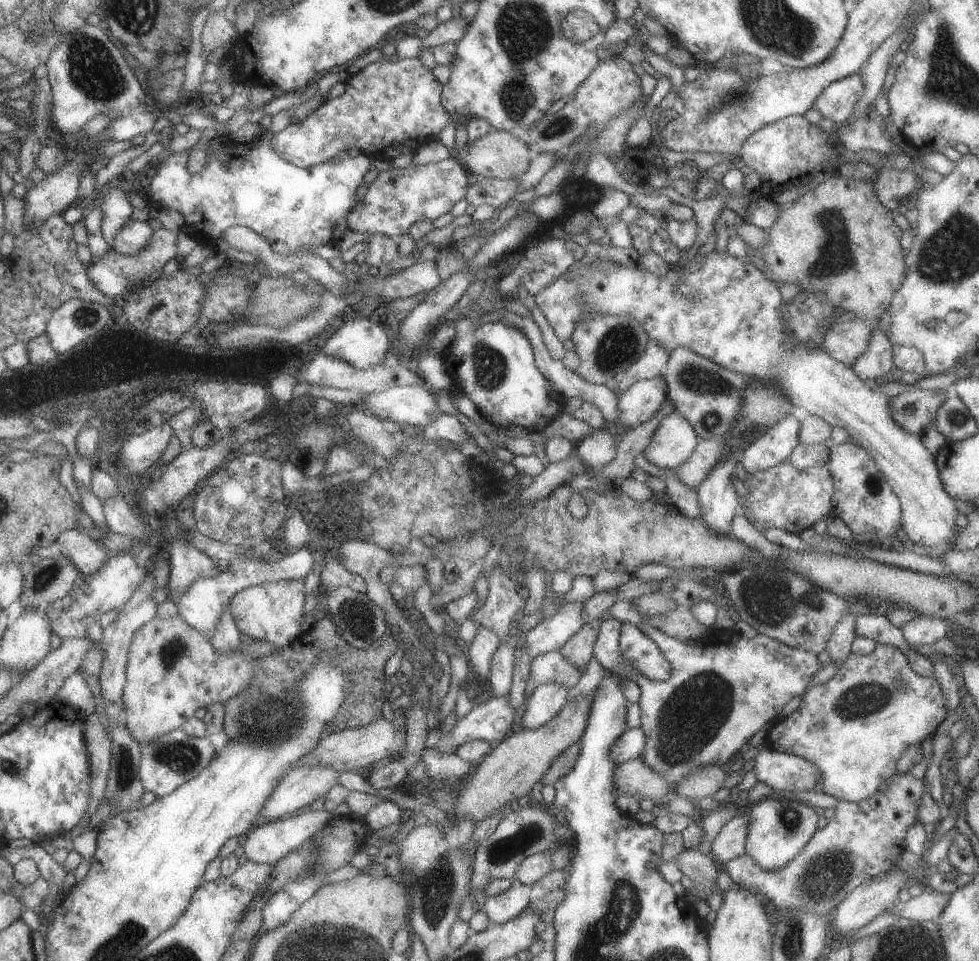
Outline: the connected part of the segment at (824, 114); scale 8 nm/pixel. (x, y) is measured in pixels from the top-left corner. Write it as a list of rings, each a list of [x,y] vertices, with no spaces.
[[[851,74],[847,78],[841,78],[833,84],[829,84],[811,104],[809,112],[817,112],[821,120],[843,124],[857,104],[857,98],[861,96],[861,80],[859,74]]]

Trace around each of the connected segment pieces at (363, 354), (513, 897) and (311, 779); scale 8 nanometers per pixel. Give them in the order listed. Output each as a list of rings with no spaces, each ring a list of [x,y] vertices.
[[[347,318],[347,324],[339,328],[319,352],[343,358],[361,370],[369,370],[383,364],[389,348],[389,336],[385,336],[379,322],[371,322],[369,318]]]
[[[513,880],[511,888],[507,892],[501,892],[493,898],[485,898],[481,910],[489,918],[489,928],[501,926],[501,924],[517,918],[521,912],[525,912],[525,908],[529,906],[529,892],[531,892],[531,886],[525,886],[525,884]]]
[[[327,766],[291,770],[265,802],[261,810],[261,820],[271,822],[303,812],[313,800],[323,798],[335,784],[339,784],[339,772]]]

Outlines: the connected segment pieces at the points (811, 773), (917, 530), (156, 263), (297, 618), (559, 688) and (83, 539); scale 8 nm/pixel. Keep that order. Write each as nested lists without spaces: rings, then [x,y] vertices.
[[[759,746],[753,756],[753,774],[757,782],[771,790],[811,790],[817,784],[817,770],[803,758],[777,752],[773,746]]]
[[[709,246],[697,254],[701,254],[699,262],[695,262],[695,256],[687,256],[685,250],[683,254],[679,254],[679,260],[675,264],[667,264],[669,268],[661,278],[641,268],[641,264],[625,266],[621,262],[601,262],[589,266],[579,262],[565,274],[561,274],[555,282],[531,296],[531,306],[535,306],[543,314],[545,322],[559,340],[571,338],[573,330],[583,320],[595,316],[635,320],[647,336],[647,346],[661,346],[669,352],[669,356],[677,352],[677,348],[685,348],[691,354],[703,356],[721,368],[755,380],[763,388],[775,388],[791,406],[803,408],[805,412],[809,412],[809,416],[817,416],[833,428],[843,428],[849,434],[849,442],[867,450],[869,458],[873,460],[885,482],[889,482],[889,488],[901,504],[901,530],[907,534],[909,546],[919,546],[923,554],[931,552],[933,558],[949,550],[949,544],[955,540],[959,530],[955,524],[955,518],[959,514],[955,512],[955,500],[943,488],[939,464],[935,460],[939,456],[933,456],[921,444],[923,434],[909,432],[907,428],[899,426],[897,420],[891,416],[889,404],[897,396],[883,394],[881,386],[861,380],[849,364],[837,362],[821,348],[795,340],[793,334],[787,330],[785,318],[781,314],[783,302],[779,296],[779,288],[771,280],[767,280],[767,276],[759,270],[755,262],[743,262],[741,258],[731,256],[727,250],[715,250]]]
[[[161,228],[161,230],[155,230],[155,232],[151,234],[151,238],[147,240],[147,244],[145,244],[141,250],[137,250],[135,254],[119,254],[119,252],[115,252],[115,250],[109,250],[109,252],[107,252],[105,256],[101,256],[95,264],[87,264],[87,266],[85,266],[85,272],[87,272],[89,280],[93,282],[93,286],[95,286],[101,294],[105,294],[105,296],[109,296],[109,298],[123,300],[127,292],[137,290],[137,288],[141,288],[141,286],[149,284],[151,280],[163,276],[163,274],[161,274],[161,272],[163,272],[163,266],[165,266],[171,258],[175,258],[175,242],[177,242],[177,234],[175,234],[175,232],[169,232],[169,230],[165,230],[165,228]]]
[[[279,580],[279,582],[265,582],[257,586],[249,586],[241,592],[237,592],[231,598],[231,614],[235,618],[235,626],[239,628],[239,634],[251,636],[255,642],[269,642],[277,650],[283,650],[285,646],[293,644],[299,638],[299,624],[305,616],[305,590],[303,580]]]
[[[545,682],[545,684],[539,684],[527,704],[523,704],[523,712],[519,714],[517,722],[525,728],[525,730],[535,730],[543,724],[547,724],[549,720],[553,720],[561,708],[569,702],[567,700],[567,692],[571,688],[567,688],[565,684],[559,684],[559,682]]]
[[[77,530],[63,532],[55,540],[53,548],[63,552],[77,566],[79,574],[85,576],[93,576],[101,568],[105,568],[105,562],[111,556],[111,552],[107,552],[107,548],[95,542],[87,532],[77,532]]]

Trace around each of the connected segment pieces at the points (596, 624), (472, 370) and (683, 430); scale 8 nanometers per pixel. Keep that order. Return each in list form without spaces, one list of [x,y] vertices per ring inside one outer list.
[[[591,620],[587,624],[583,624],[571,638],[567,638],[567,642],[559,648],[561,654],[575,664],[581,672],[587,668],[589,658],[593,656],[593,648],[595,648],[595,640],[599,636],[599,628],[601,628],[601,620]]]
[[[465,316],[461,320],[451,322],[451,344],[445,350],[447,358],[447,374],[451,380],[451,390],[469,398],[479,410],[487,424],[495,424],[497,428],[509,428],[519,426],[525,430],[539,432],[547,424],[553,422],[555,414],[559,412],[559,402],[549,400],[551,386],[547,384],[545,376],[535,366],[533,346],[529,344],[523,330],[517,326],[505,324],[499,318],[479,318],[479,316]]]
[[[671,412],[653,432],[649,446],[643,450],[645,458],[657,468],[675,470],[681,466],[701,442],[693,424],[679,412]]]

